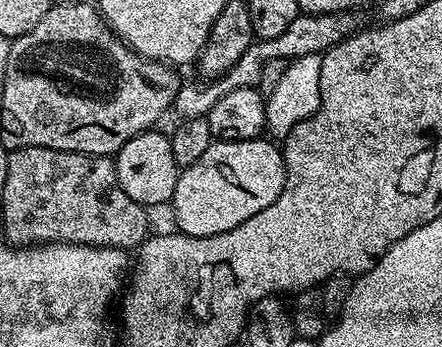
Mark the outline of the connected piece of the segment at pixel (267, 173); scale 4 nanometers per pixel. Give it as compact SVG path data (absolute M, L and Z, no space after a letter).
M257 139L254 141L218 141L213 140L210 147L206 147L202 159L198 159L198 163L181 168L180 178L174 187L174 195L170 202L170 210L176 216L175 228L181 233L190 235L191 237L209 237L210 235L218 235L222 231L230 231L234 227L238 227L238 223L246 223L246 219L250 219L250 215L258 215L258 211L262 211L266 207L270 207L270 203L274 203L274 199L278 199L278 195L284 186L284 155L279 148L276 149L271 145L271 140Z

